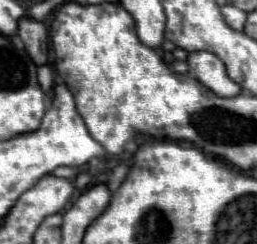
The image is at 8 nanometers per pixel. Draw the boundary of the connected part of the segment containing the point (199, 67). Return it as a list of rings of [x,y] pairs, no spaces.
[[[191,52],[193,58],[193,76],[207,88],[211,88],[217,96],[237,96],[239,84],[227,76],[223,62],[211,52]]]

